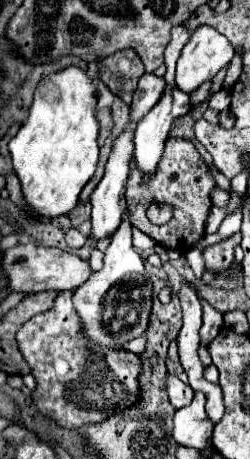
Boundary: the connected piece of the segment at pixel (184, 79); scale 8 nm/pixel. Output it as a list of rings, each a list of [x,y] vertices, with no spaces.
[[[212,26],[194,30],[188,44],[182,48],[176,66],[176,84],[182,92],[194,92],[202,82],[214,78],[234,56],[234,46]]]

